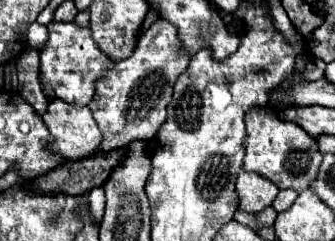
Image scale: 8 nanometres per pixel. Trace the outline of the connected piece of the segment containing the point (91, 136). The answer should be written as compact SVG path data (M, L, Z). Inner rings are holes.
M53 99L53 101L49 101L49 107L43 115L43 123L47 125L47 129L51 131L51 135L55 139L49 149L53 149L55 153L61 153L65 159L77 161L81 157L93 153L101 143L101 131L87 105L71 105L71 103Z

